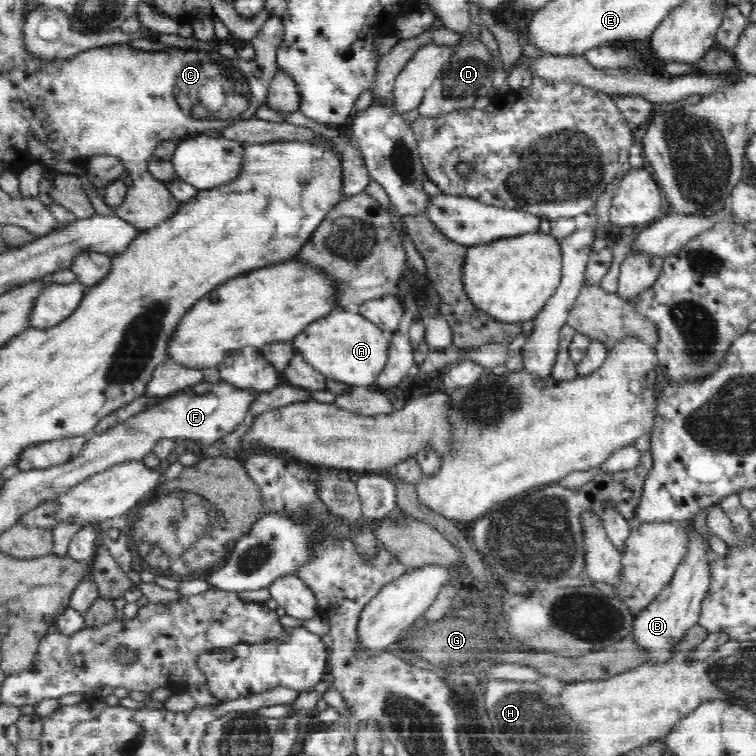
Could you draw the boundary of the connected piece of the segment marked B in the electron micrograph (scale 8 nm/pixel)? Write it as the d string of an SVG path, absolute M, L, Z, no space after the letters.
M694 528L690 530L690 548L684 562L678 566L674 579L662 590L642 612L635 614L633 622L633 636L638 645L649 653L650 658L645 664L666 664L674 660L675 647L681 644L684 633L699 624L701 604L707 593L707 586L710 584L710 564L712 563L712 550L709 544L709 536L702 536L696 533Z

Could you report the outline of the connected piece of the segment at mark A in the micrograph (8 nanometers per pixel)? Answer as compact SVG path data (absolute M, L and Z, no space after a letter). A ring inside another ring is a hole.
M354 308L334 310L310 323L292 341L302 360L328 379L346 385L368 387L374 384L389 360L392 335L370 322Z

